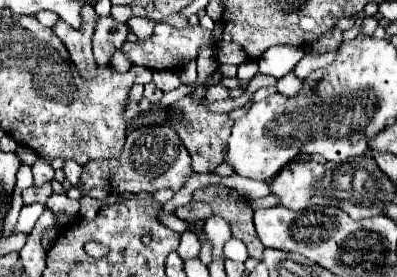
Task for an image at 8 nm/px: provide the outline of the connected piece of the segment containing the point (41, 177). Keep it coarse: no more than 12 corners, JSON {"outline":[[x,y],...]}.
{"outline":[[45,159],[33,163],[33,187],[53,179],[53,167]]}

